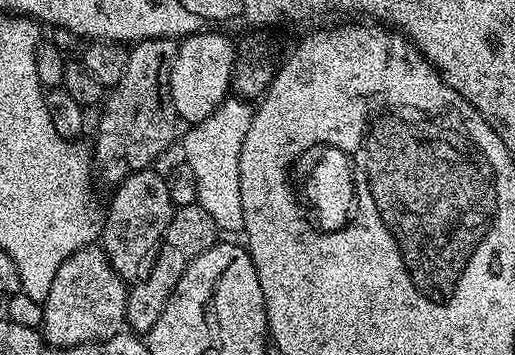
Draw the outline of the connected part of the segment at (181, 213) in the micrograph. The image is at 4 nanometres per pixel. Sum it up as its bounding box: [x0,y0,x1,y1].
[124,203,218,336]

